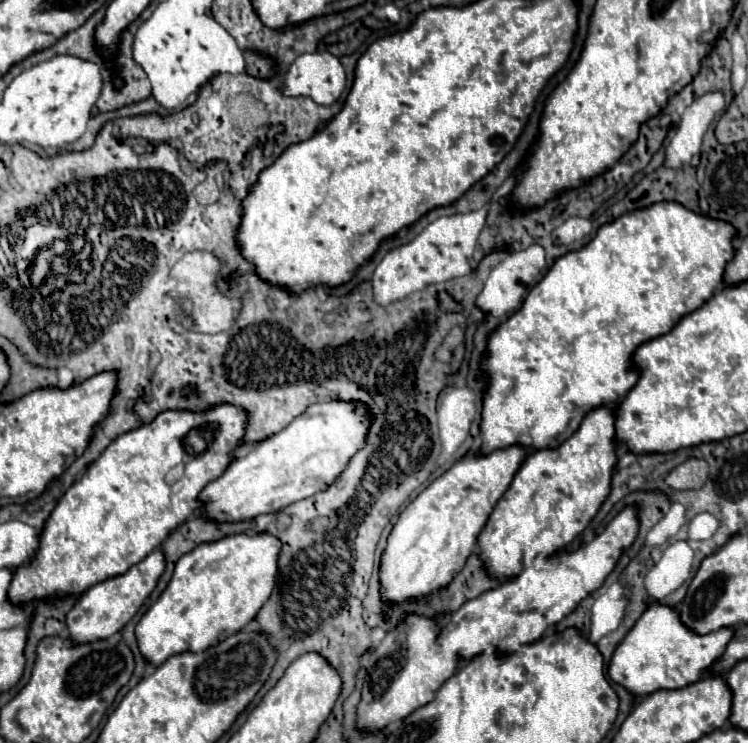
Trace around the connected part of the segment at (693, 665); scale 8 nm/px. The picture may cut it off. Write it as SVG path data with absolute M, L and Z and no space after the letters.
M650 603L644 615L612 653L608 675L614 683L622 685L632 695L650 695L658 689L682 689L682 685L698 681L698 675L704 675L708 667L722 657L730 639L730 629L718 629L708 635L694 635L680 623L678 613L672 607Z

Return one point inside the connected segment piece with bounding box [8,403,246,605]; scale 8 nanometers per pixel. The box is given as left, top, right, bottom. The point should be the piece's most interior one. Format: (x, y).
(122, 508)

